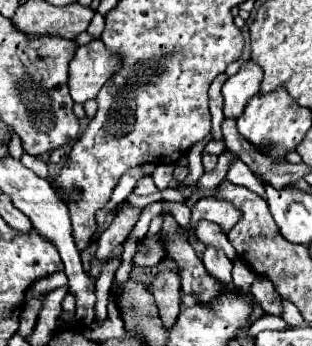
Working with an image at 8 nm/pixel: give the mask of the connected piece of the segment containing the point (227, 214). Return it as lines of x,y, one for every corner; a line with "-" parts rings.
207,196
207,198
201,198
193,208
191,208
191,226
195,228
197,220
209,220
209,222
217,222
223,232
229,232
231,226
237,222
239,214
237,210
233,210
233,206
229,206
229,202
221,202
219,198
213,198
213,196

